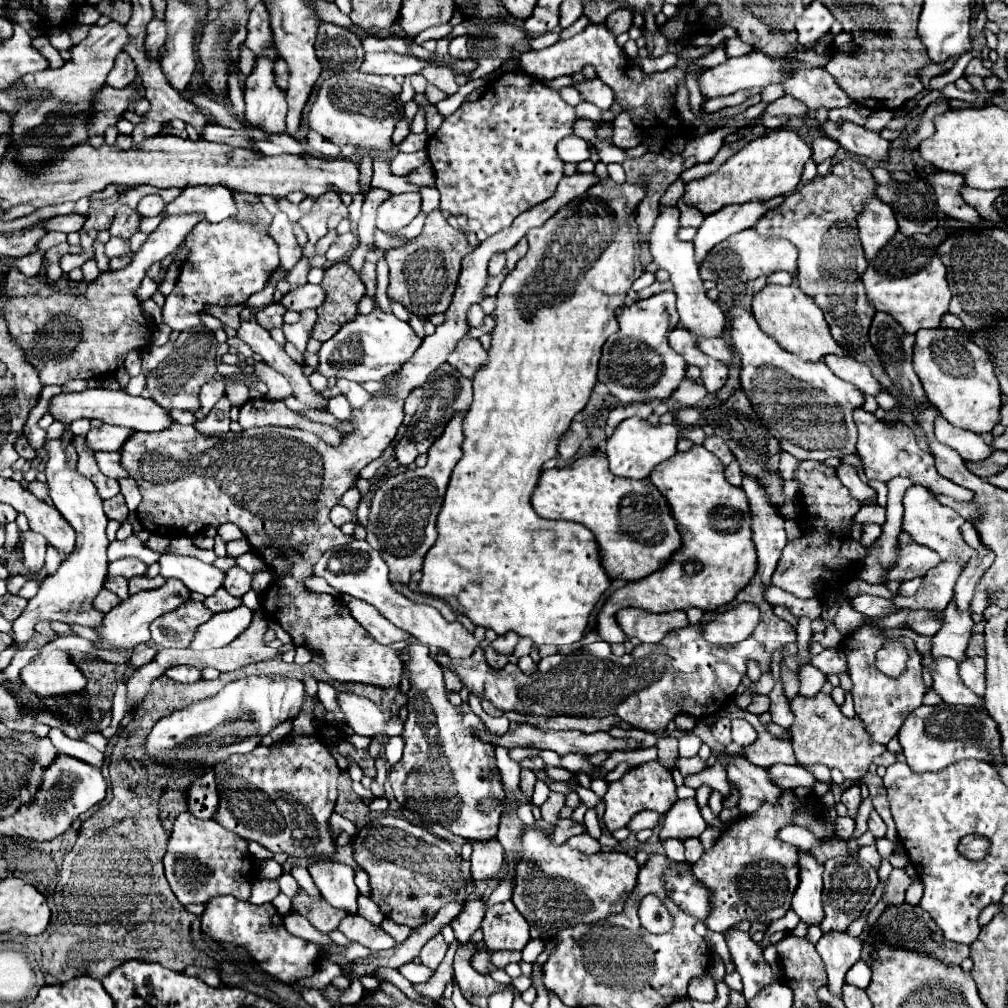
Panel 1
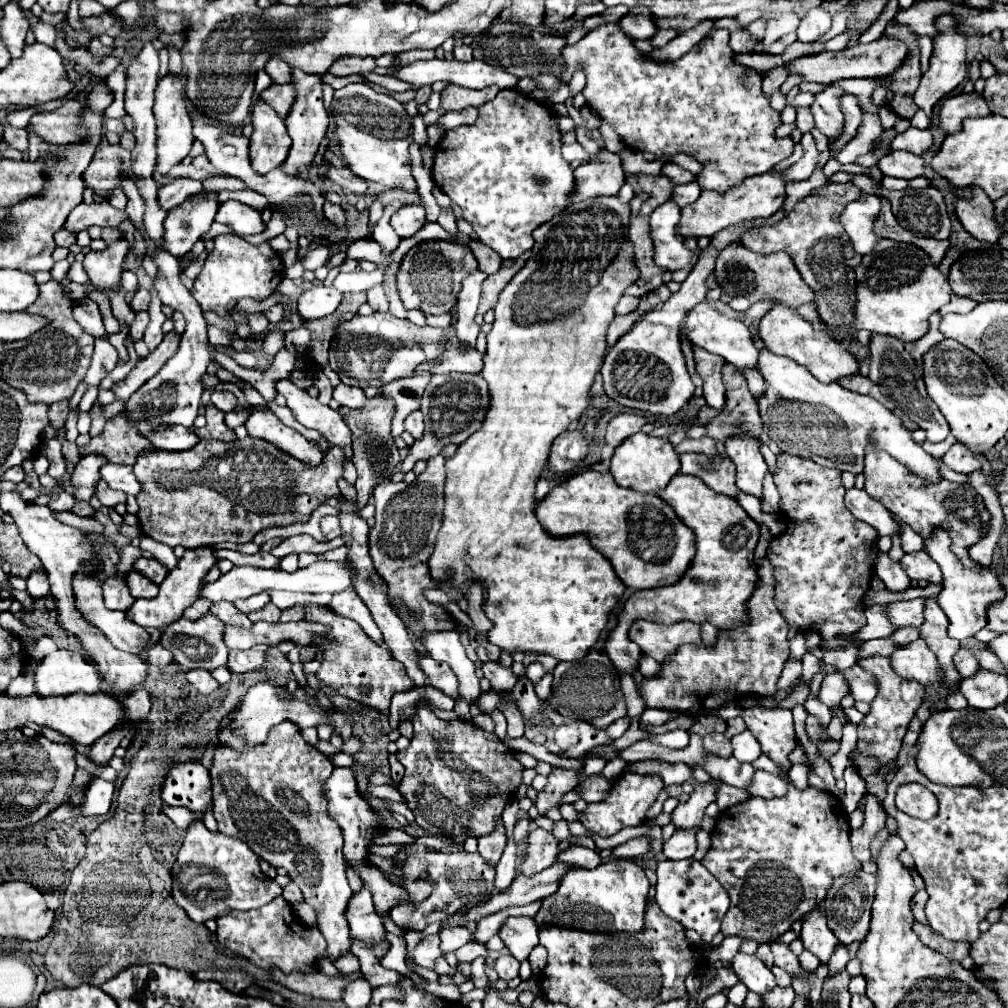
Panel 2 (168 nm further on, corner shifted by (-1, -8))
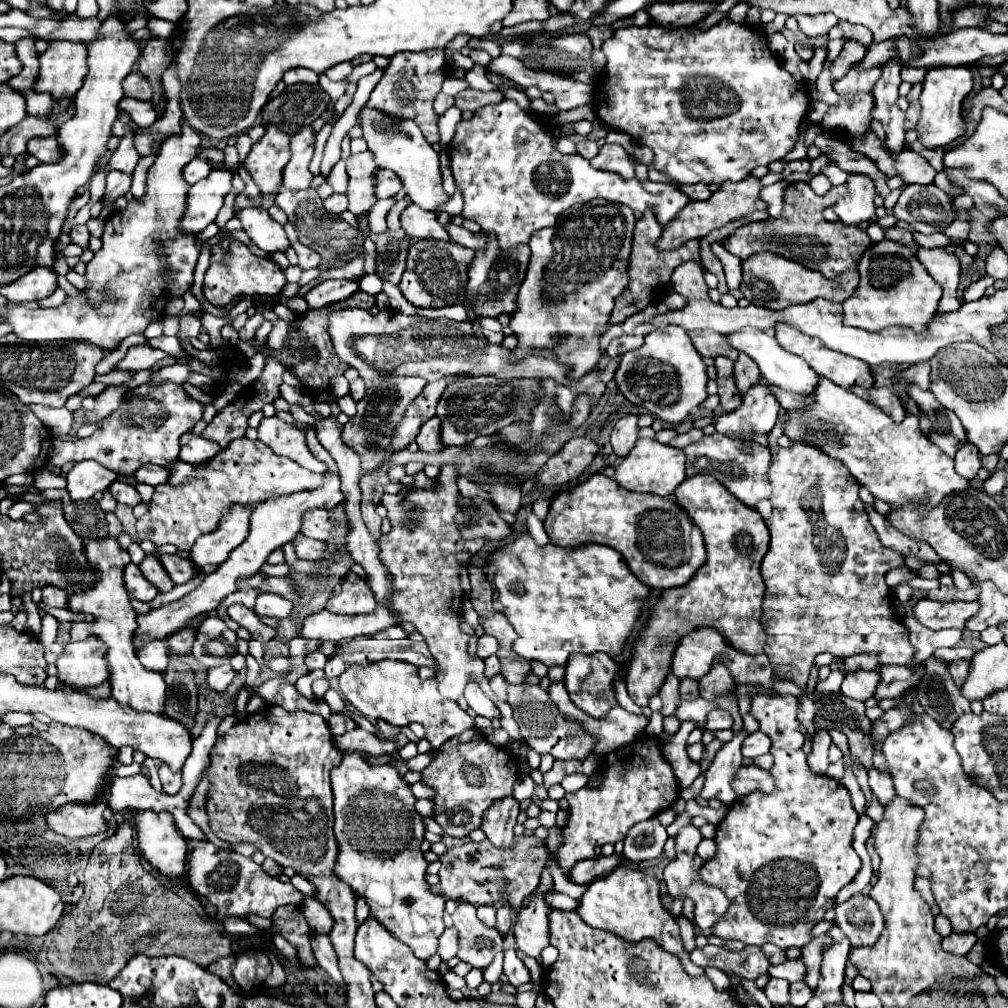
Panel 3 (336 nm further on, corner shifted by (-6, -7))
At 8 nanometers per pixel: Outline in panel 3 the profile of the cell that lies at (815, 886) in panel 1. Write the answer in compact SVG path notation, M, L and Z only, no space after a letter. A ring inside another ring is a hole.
M833 925L829 929L829 935L833 939L833 945L825 951L823 963L821 963L821 979L815 989L815 995L827 1005L839 1005L843 1001L841 987L843 987L843 969L849 955L849 939L843 935L843 931Z

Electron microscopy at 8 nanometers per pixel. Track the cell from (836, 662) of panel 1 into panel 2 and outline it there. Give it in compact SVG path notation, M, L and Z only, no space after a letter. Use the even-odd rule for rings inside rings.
M856 664L842 670L842 676L846 678L846 684L848 684L850 694L854 696L854 700L870 702L876 696L874 680L870 680L870 676L866 676L866 672L862 672Z

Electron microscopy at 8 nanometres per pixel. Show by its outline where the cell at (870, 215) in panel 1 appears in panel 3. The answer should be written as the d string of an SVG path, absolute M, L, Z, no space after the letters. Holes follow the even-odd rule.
M849 173L847 177L847 193L837 199L833 211L843 223L859 225L863 219L875 217L875 183L869 175Z

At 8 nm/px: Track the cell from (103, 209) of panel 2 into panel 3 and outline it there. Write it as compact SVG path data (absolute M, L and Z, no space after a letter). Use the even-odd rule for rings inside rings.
M109 171L107 173L107 189L105 189L103 201L113 203L119 195L129 193L129 189L131 189L131 175L121 173L121 171Z

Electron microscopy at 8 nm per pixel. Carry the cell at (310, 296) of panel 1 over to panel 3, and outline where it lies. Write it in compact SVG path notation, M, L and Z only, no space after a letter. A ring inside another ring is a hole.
M323 281L315 285L305 295L305 299L309 303L309 309L321 309L321 307L327 307L331 303L351 297L355 291L359 291L357 281Z

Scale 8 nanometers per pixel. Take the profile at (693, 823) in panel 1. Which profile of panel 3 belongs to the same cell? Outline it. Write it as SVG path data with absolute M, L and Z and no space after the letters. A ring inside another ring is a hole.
M739 729L735 731L733 739L717 751L711 767L705 773L705 787L701 791L703 799L717 797L727 805L735 801L735 791L731 791L731 779L735 775L735 769L741 767L741 759L743 759L741 743L745 737L747 731Z

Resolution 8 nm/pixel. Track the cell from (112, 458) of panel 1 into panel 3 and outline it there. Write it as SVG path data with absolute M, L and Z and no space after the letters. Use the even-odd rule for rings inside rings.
M147 465L147 467L141 467L135 473L135 479L139 483L161 485L161 483L167 483L169 481L169 469L167 467L159 467L159 465Z

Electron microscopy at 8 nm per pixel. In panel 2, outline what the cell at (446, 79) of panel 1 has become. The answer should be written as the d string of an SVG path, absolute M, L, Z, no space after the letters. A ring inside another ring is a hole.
M448 84L442 90L442 108L444 110L462 110L468 106L482 106L484 102L492 100L498 94L496 86L488 86L482 90L470 90L470 88L462 88L456 84Z

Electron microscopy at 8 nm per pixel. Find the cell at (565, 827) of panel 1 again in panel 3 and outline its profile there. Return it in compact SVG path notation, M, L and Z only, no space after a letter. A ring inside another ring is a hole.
M533 835L519 837L519 841L509 849L499 849L487 839L483 843L469 841L461 847L449 849L449 853L441 857L441 893L473 905L495 905L497 901L501 901L509 903L509 907L513 909L519 909L525 897L533 893L533 889L537 889L547 857L549 851L545 841Z

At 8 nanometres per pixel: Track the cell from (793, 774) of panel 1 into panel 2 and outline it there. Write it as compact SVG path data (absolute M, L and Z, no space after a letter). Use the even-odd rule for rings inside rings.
M758 770L754 774L754 784L750 786L752 796L760 798L782 798L788 792L788 780L764 770Z

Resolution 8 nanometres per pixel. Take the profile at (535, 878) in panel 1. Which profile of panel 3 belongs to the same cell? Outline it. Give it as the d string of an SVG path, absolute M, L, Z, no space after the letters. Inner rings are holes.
M621 865L613 873L609 873L607 877L595 879L587 887L585 895L581 897L581 905L579 905L577 913L591 927L605 929L605 931L609 931L629 943L637 943L641 939L653 939L655 943L659 943L659 947L677 955L687 973L691 973L691 975L705 973L701 967L691 963L689 953L683 949L681 937L679 937L679 925L677 925L675 917L661 905L659 881L645 871Z

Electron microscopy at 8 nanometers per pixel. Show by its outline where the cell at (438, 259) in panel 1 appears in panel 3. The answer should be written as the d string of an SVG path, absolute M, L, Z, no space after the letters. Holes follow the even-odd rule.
M417 241L409 247L407 269L401 279L401 293L415 307L445 307L457 303L457 297L465 291L467 285L467 269L473 259L473 251L461 247L457 243L445 241Z

